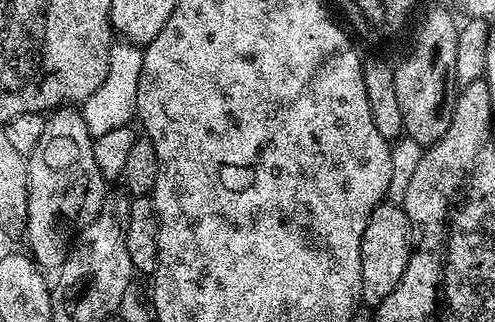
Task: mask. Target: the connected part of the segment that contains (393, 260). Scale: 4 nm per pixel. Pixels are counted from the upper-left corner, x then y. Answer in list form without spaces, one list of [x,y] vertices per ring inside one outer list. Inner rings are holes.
[[[384,202],[369,214],[365,234],[361,238],[361,294],[363,304],[374,306],[380,304],[401,282],[405,266],[411,257],[411,223],[402,204]]]

